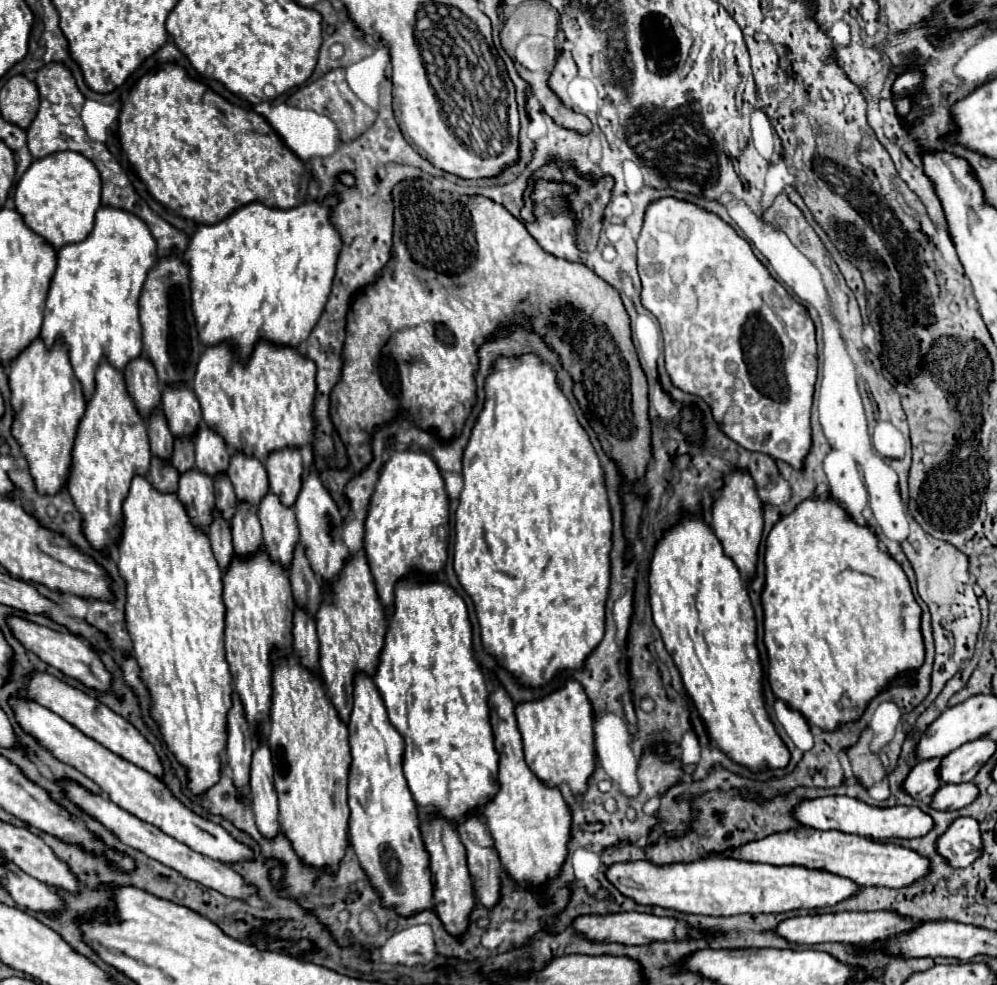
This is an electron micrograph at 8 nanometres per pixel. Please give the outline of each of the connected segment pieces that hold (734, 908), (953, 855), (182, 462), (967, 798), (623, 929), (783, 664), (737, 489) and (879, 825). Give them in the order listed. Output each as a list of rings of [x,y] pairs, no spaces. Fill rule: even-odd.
[[[703,858],[691,864],[671,864],[655,866],[651,862],[623,862],[613,864],[607,870],[607,878],[619,888],[621,894],[633,898],[639,904],[657,904],[663,908],[673,908],[685,914],[709,914],[709,916],[733,916],[745,912],[791,912],[801,908],[827,908],[835,906],[851,896],[855,896],[861,886],[849,878],[829,874],[827,870],[809,870],[805,866],[769,866],[761,862],[745,862],[737,858]]]
[[[957,818],[939,838],[937,850],[951,866],[965,868],[981,856],[981,828],[975,818]]]
[[[175,438],[173,466],[177,466],[179,474],[181,474],[181,470],[193,470],[195,452],[193,452],[193,442],[189,438]]]
[[[963,782],[963,784],[943,784],[933,800],[931,806],[935,810],[959,810],[971,804],[979,796],[979,788],[973,782]]]
[[[623,912],[613,916],[581,916],[575,920],[575,930],[597,942],[621,944],[651,944],[657,940],[677,940],[675,918],[655,914]]]
[[[817,498],[817,500],[805,500],[801,502],[789,516],[783,516],[771,530],[767,538],[767,554],[765,554],[765,590],[761,594],[763,600],[763,612],[765,612],[765,646],[767,646],[767,656],[769,656],[769,684],[771,690],[779,700],[783,700],[789,708],[797,710],[799,714],[805,716],[809,726],[819,728],[819,730],[837,730],[845,722],[857,722],[869,702],[883,692],[895,678],[907,676],[909,686],[915,684],[915,674],[923,666],[925,660],[925,646],[923,646],[923,636],[921,636],[921,608],[913,598],[909,580],[901,566],[879,548],[877,536],[865,528],[859,526],[845,510],[837,506],[833,498]]]
[[[739,470],[725,478],[725,486],[713,504],[713,530],[723,546],[723,552],[735,562],[747,580],[753,580],[763,534],[763,506],[747,472]]]
[[[827,796],[815,800],[803,800],[795,808],[795,818],[803,826],[817,830],[839,830],[847,834],[859,834],[873,840],[887,838],[919,838],[933,828],[933,818],[917,806],[893,806],[893,808],[873,808],[861,800],[849,796]]]

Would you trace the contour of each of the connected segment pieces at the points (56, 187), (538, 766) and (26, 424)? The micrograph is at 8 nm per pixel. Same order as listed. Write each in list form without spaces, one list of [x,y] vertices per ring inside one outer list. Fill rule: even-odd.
[[[57,152],[35,160],[15,188],[15,208],[25,224],[45,238],[53,250],[69,242],[81,242],[93,230],[95,212],[101,206],[101,178],[93,162],[77,152]]]
[[[569,680],[561,690],[537,702],[519,704],[515,708],[517,724],[523,736],[525,760],[533,774],[545,784],[559,788],[567,784],[571,794],[585,794],[589,778],[595,772],[595,746],[593,746],[593,706],[575,680]]]
[[[33,340],[9,366],[9,388],[13,408],[11,436],[17,440],[21,454],[29,464],[35,488],[39,494],[59,494],[67,486],[69,458],[79,420],[85,412],[81,384],[73,374],[63,342],[57,342],[47,350],[41,340]]]

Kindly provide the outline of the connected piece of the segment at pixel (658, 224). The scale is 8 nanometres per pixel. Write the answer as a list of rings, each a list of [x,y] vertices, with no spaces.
[[[661,198],[653,202],[647,208],[645,214],[645,224],[641,230],[641,236],[637,240],[637,264],[639,264],[639,276],[643,284],[641,300],[647,310],[655,314],[655,318],[661,324],[663,340],[665,340],[665,364],[667,372],[673,380],[673,384],[685,392],[703,396],[705,402],[711,406],[715,420],[723,426],[723,432],[733,438],[737,444],[741,444],[747,450],[763,452],[773,456],[775,460],[783,460],[791,464],[793,468],[801,470],[805,456],[811,450],[811,404],[813,404],[813,390],[815,390],[815,380],[817,380],[817,340],[815,340],[815,324],[803,304],[797,304],[793,296],[769,274],[769,270],[757,260],[753,254],[749,242],[741,238],[727,222],[723,222],[717,214],[705,212],[697,208],[695,204],[675,200],[675,198]]]

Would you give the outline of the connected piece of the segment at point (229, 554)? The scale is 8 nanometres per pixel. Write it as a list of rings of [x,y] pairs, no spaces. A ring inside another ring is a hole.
[[[215,512],[215,522],[209,528],[209,540],[211,540],[215,560],[217,560],[219,568],[221,568],[221,572],[225,574],[231,560],[233,560],[233,544],[231,544],[229,522],[225,518],[221,518],[219,512]]]

